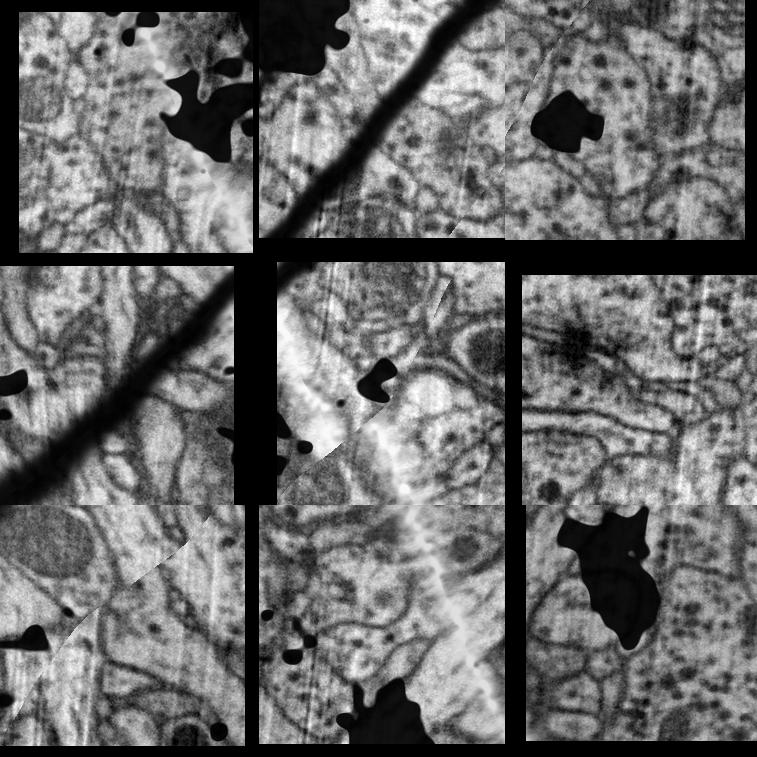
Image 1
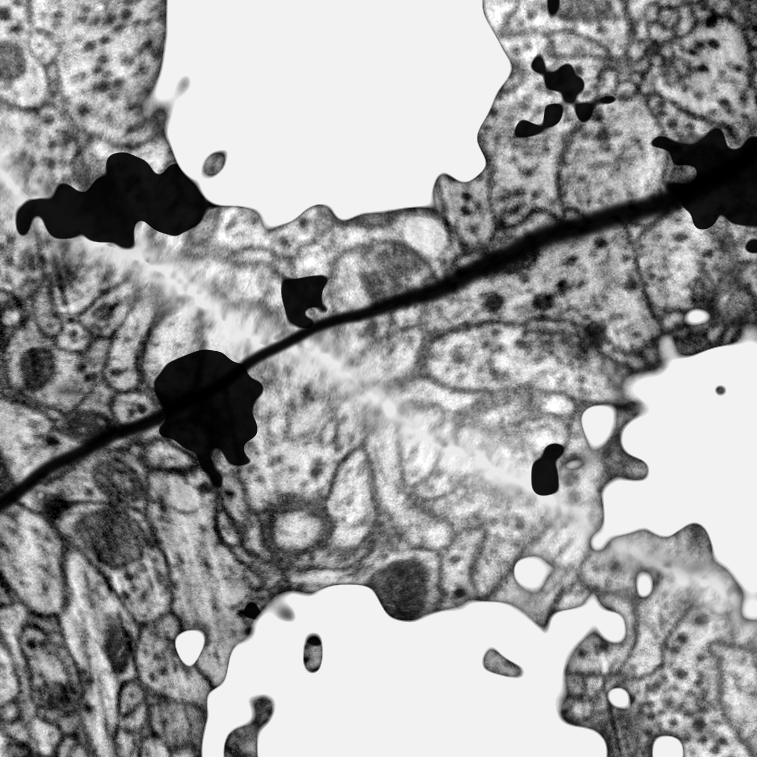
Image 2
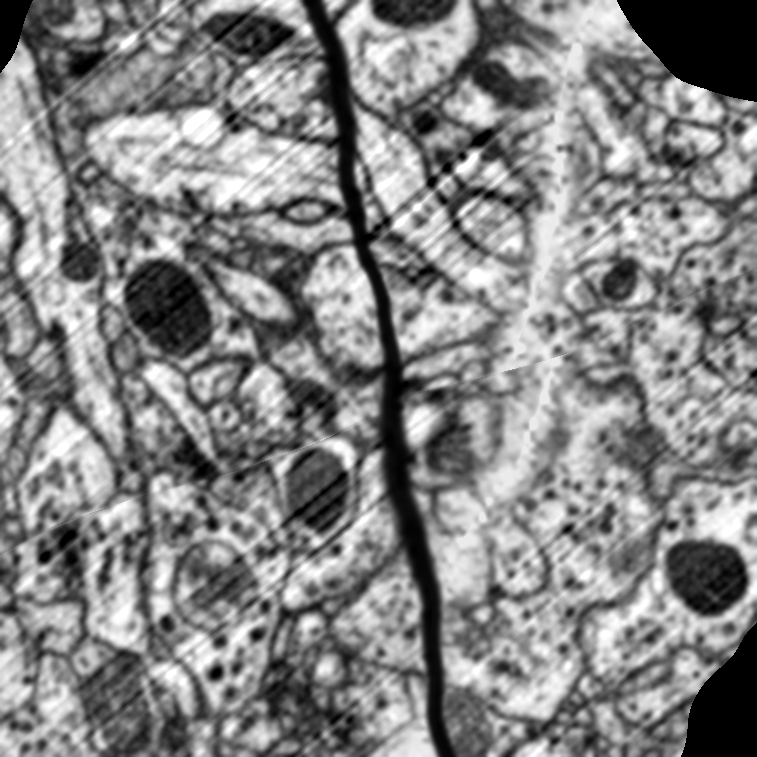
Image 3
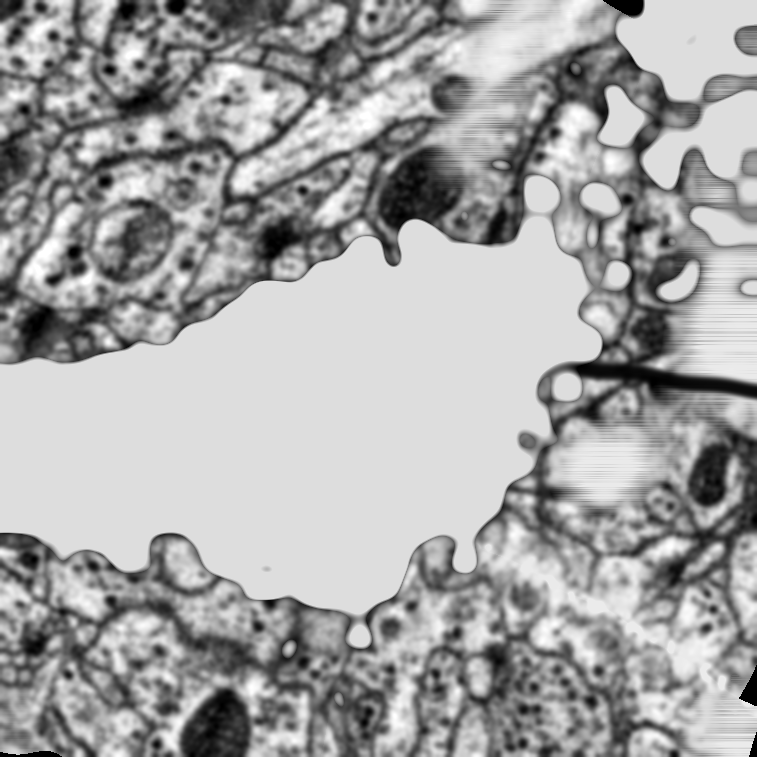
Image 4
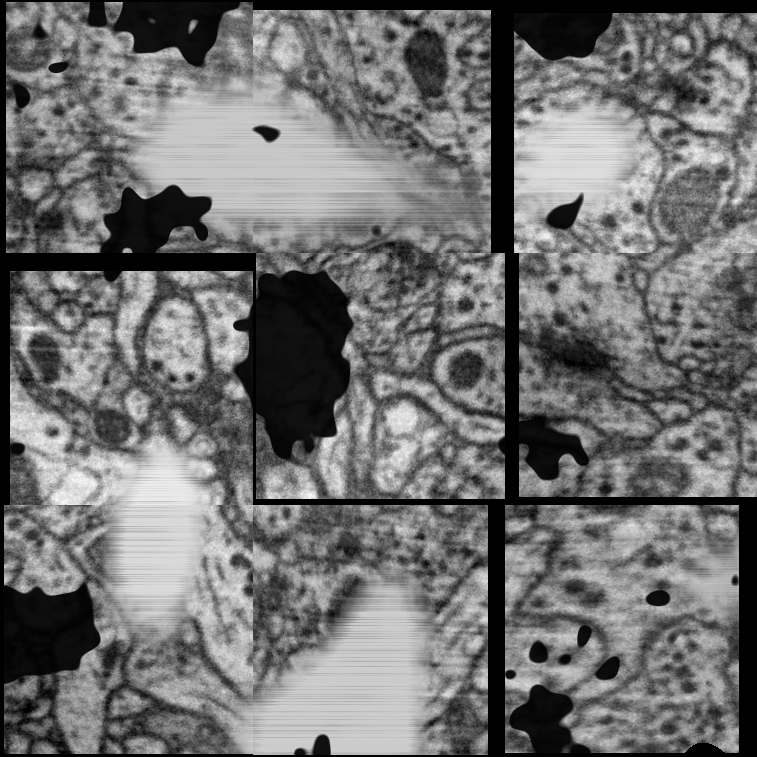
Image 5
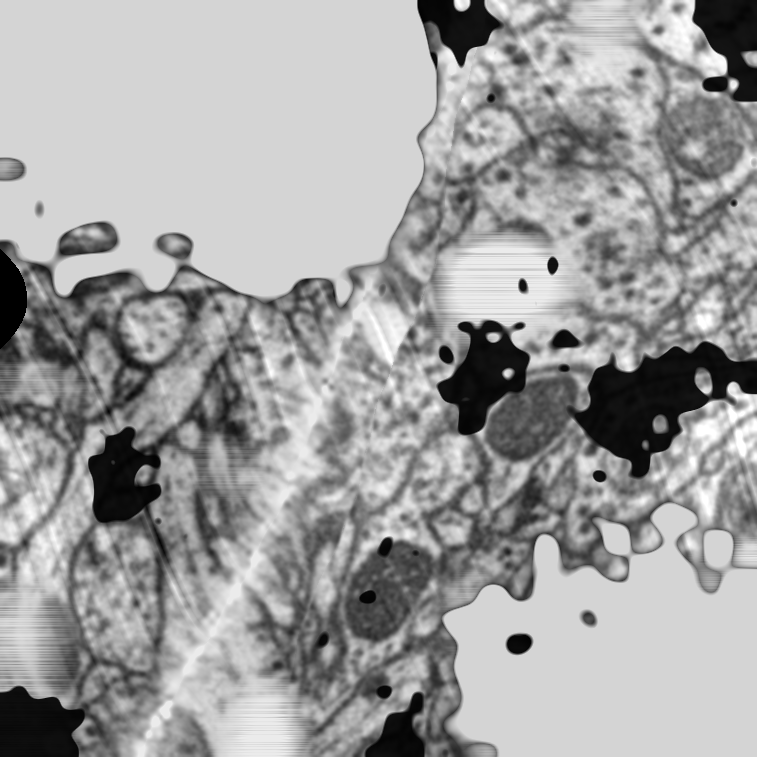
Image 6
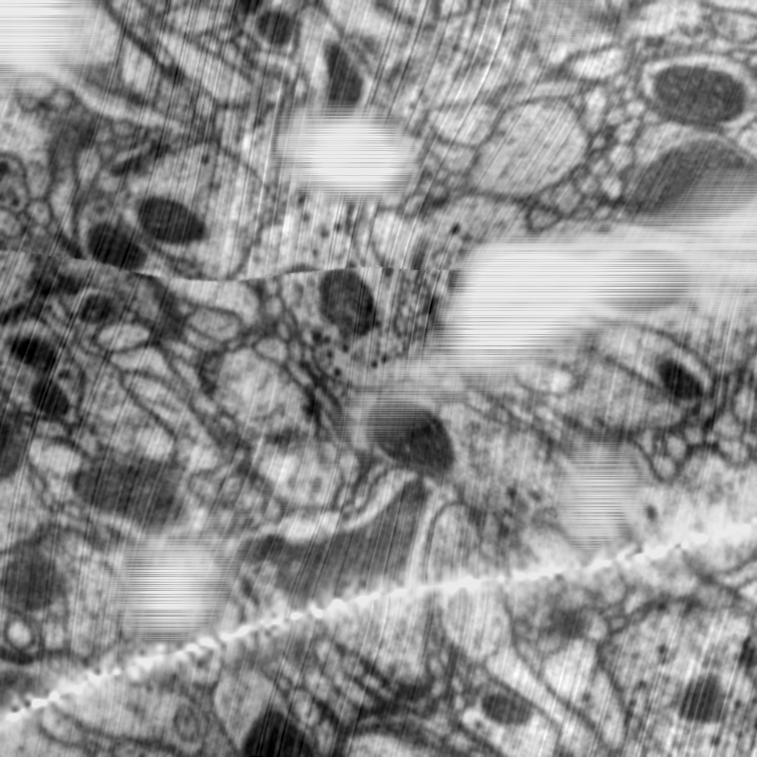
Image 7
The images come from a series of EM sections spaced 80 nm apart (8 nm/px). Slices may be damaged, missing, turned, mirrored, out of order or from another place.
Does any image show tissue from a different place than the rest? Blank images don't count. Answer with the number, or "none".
7

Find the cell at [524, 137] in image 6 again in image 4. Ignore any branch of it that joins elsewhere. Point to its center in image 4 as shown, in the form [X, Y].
[192, 563]

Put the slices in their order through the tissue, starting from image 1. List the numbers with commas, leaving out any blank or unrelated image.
1, 5, 2, 4, 3, 6

